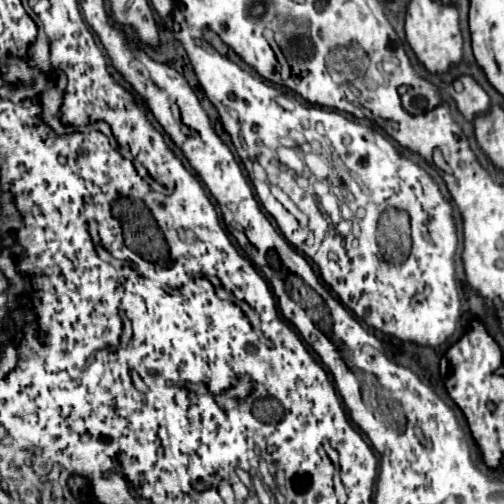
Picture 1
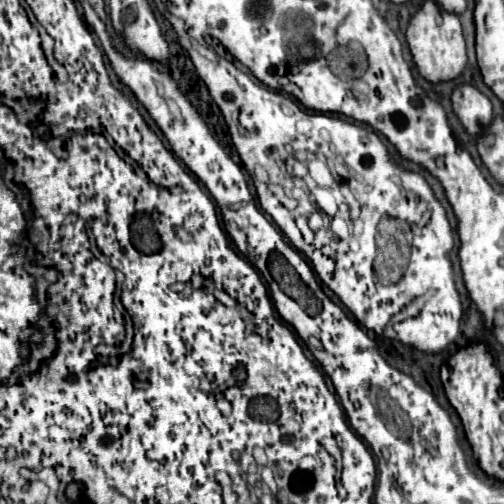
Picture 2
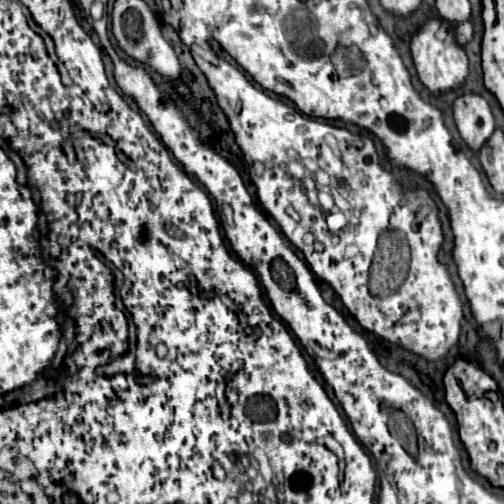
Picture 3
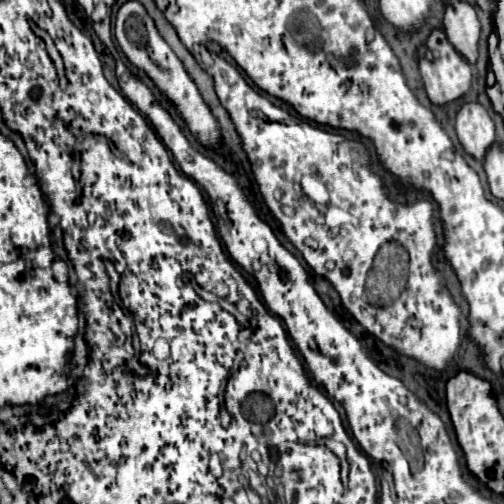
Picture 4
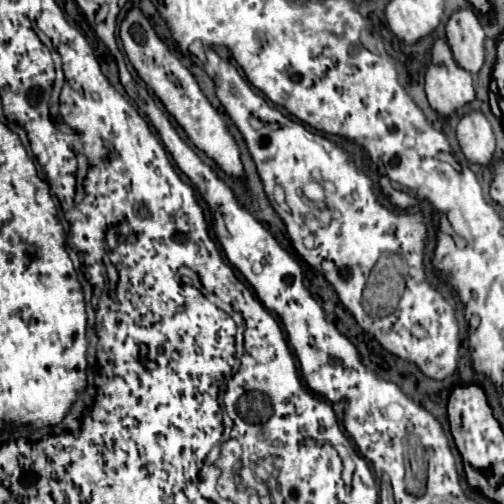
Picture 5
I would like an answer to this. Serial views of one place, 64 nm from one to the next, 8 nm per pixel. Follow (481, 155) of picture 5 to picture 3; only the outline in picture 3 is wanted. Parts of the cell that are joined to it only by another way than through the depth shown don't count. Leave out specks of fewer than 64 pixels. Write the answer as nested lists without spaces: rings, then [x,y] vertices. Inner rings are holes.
[[[464,94],[454,102],[454,122],[472,152],[480,152],[496,128],[488,102],[478,94]]]

